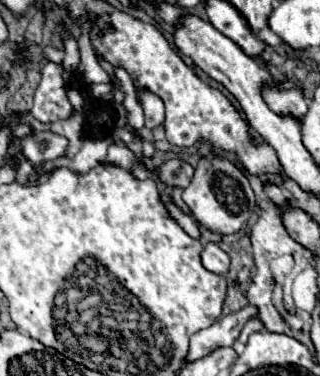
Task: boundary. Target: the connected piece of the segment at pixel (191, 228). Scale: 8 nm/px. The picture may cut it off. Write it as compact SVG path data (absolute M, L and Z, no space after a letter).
M161 196L161 200L163 200L163 204L167 206L167 210L171 212L171 216L175 216L175 220L179 220L179 224L181 224L181 228L189 234L189 236L193 236L193 238L199 238L199 230L197 230L197 226L193 224L193 220L189 218L189 216L185 216L177 206L175 206L175 202L171 200L171 198L167 198L167 196Z

